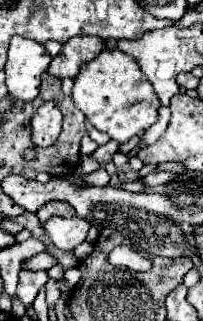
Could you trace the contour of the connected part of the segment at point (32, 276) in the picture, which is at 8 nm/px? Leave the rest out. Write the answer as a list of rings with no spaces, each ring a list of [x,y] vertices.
[[[21,271],[19,275],[19,289],[17,289],[17,297],[25,303],[31,305],[39,293],[39,289],[49,281],[47,271]]]

